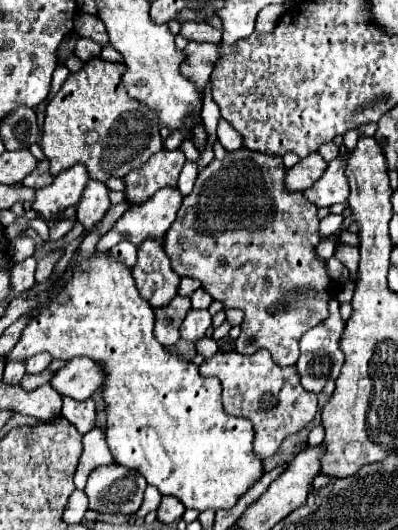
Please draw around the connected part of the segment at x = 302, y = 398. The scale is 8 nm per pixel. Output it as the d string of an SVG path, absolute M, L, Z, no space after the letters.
M257 350L249 356L239 352L217 352L213 358L199 366L199 372L205 378L215 376L221 380L223 408L227 414L245 418L253 424L253 450L261 460L271 458L283 440L289 434L305 428L317 412L317 394L303 390L297 366L277 366L267 350Z

